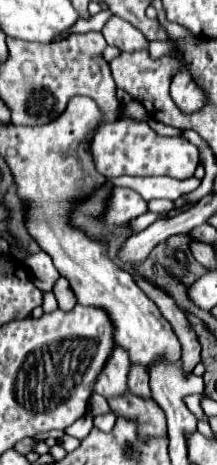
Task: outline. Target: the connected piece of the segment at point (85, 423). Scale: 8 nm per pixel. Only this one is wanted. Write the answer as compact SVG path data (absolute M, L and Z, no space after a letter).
M87 413L83 419L75 421L75 425L69 425L69 427L65 429L65 433L67 433L67 435L77 437L77 439L83 439L83 437L91 431L91 427L93 427L93 419L91 419L91 417L89 417L89 413Z

